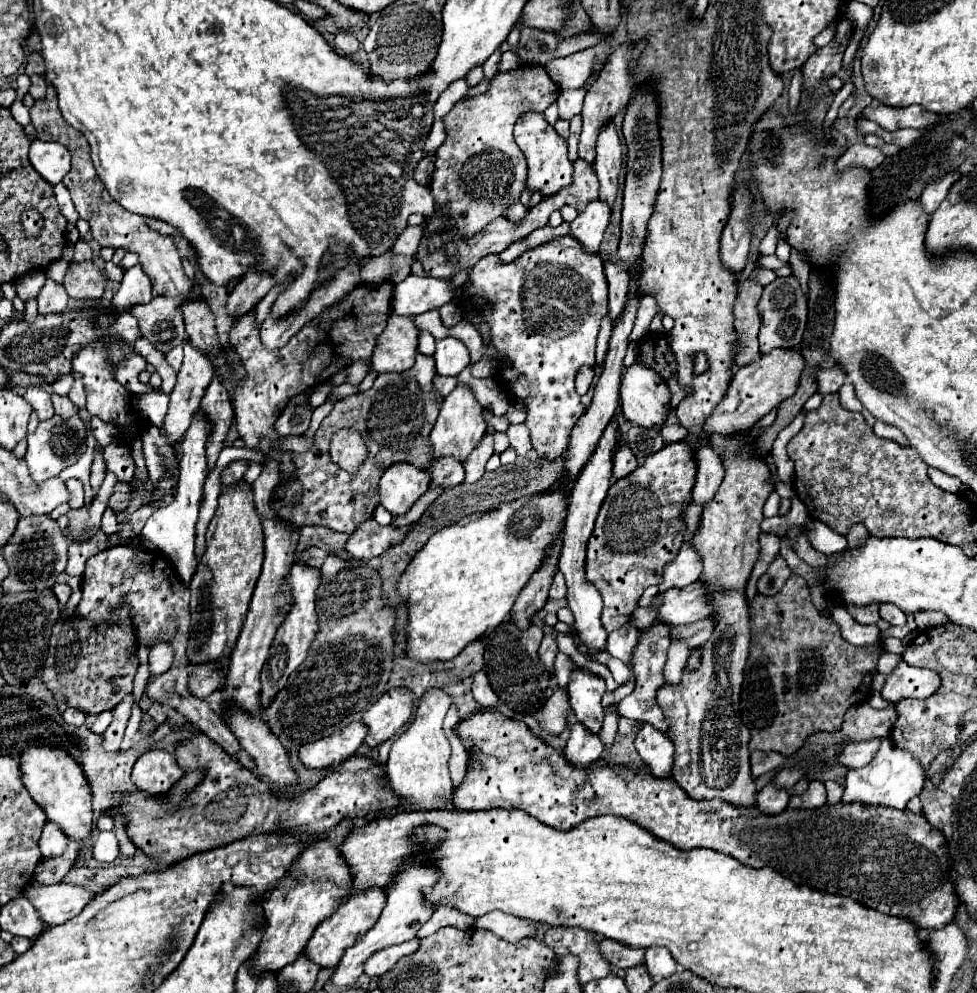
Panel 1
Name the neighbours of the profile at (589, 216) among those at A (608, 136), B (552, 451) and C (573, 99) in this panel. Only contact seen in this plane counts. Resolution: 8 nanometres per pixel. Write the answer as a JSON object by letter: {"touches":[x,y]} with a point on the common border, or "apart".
{"A":{"touches":[604,202]},"B":{"touches":[581,246]},"C":"apart"}

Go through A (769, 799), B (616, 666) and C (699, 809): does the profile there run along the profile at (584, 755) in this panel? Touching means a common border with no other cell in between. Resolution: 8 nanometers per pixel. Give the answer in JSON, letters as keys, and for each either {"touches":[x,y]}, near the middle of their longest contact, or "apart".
{"A":"apart","B":"apart","C":{"touches":[576,766]}}

